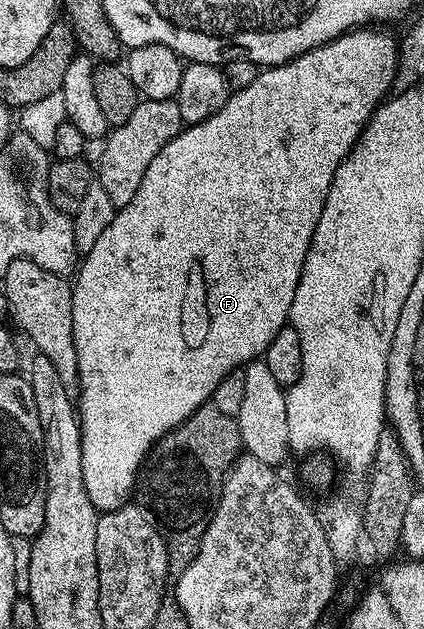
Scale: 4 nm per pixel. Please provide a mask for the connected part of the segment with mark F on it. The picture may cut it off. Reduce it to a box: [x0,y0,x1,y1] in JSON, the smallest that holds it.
[72,28,399,512]

